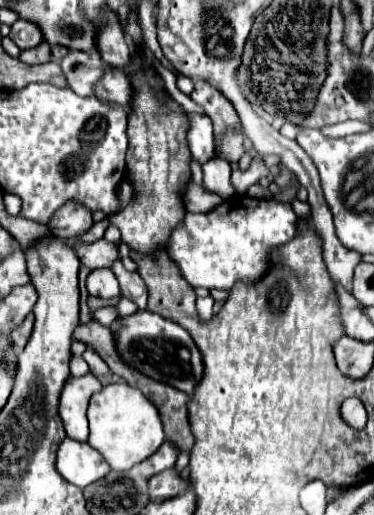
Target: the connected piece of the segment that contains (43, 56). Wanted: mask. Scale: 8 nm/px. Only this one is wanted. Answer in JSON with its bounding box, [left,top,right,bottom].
[19,42,51,64]

